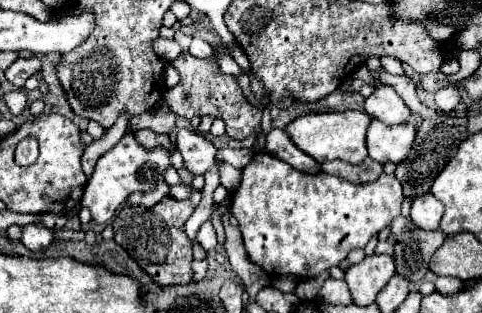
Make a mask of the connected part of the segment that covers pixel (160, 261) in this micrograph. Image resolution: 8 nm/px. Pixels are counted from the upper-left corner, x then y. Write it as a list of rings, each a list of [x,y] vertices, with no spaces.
[[[167,196],[153,208],[125,206],[113,220],[115,242],[121,244],[127,254],[159,284],[175,286],[191,282],[191,240],[185,234],[185,220],[193,214],[195,206],[189,200],[175,200]]]

